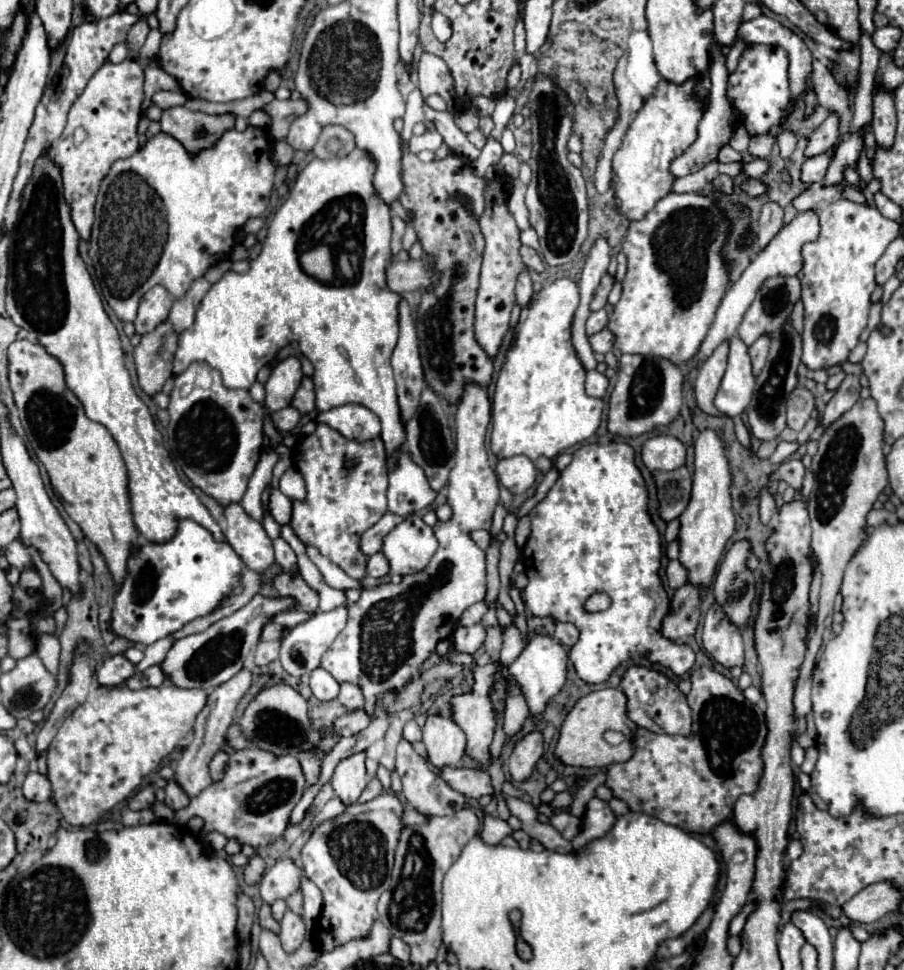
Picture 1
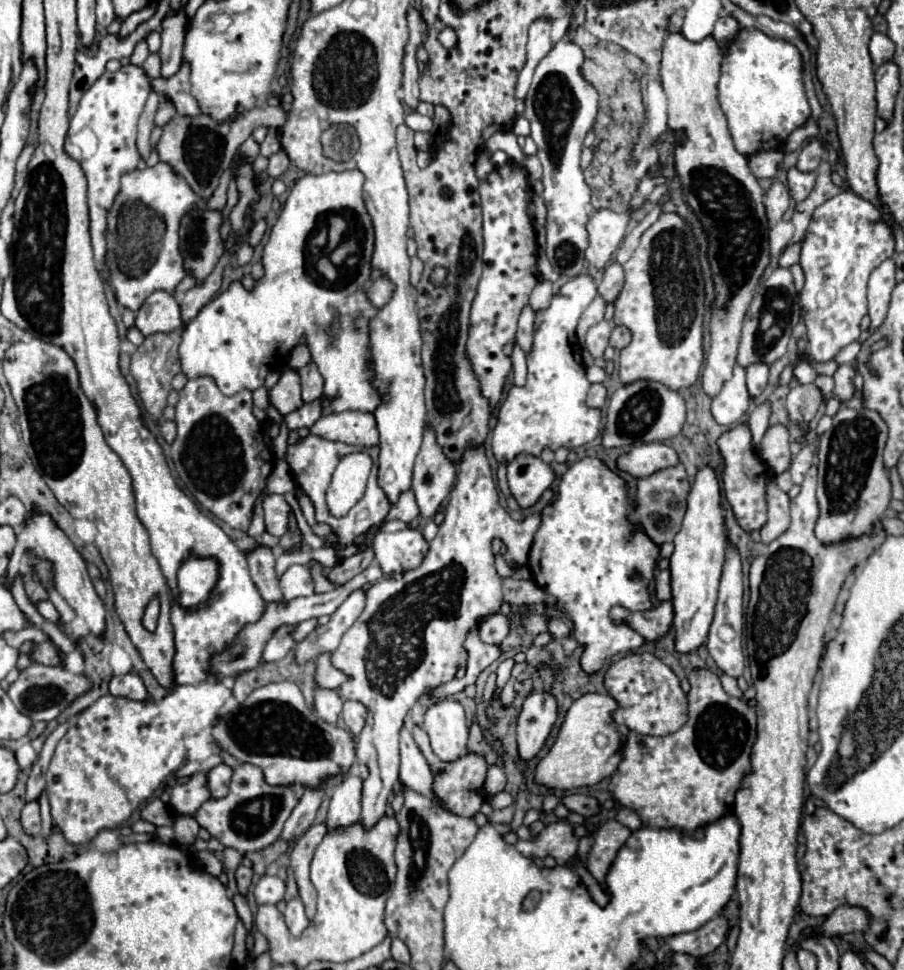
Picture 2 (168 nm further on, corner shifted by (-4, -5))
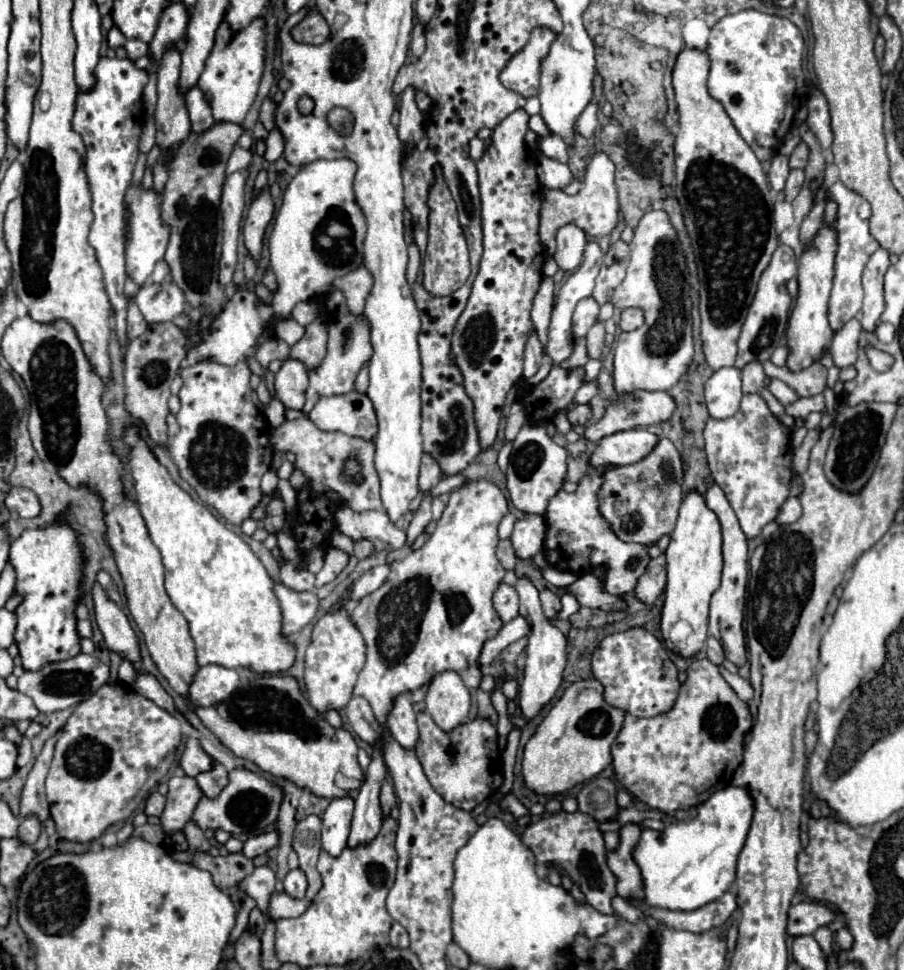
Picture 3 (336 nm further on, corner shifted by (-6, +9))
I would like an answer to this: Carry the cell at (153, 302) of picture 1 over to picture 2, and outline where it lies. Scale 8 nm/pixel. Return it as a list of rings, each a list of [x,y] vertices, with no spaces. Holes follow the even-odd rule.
[[[158,290],[146,298],[142,308],[136,312],[136,328],[144,334],[172,332],[182,326],[180,306],[170,292]]]

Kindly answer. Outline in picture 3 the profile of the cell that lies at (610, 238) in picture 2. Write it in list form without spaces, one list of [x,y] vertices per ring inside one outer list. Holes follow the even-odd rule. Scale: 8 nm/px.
[[[596,152],[588,166],[586,166],[586,176],[584,176],[584,186],[576,196],[566,196],[564,192],[558,190],[546,190],[544,192],[544,202],[540,210],[540,240],[546,248],[546,252],[552,256],[556,250],[556,232],[558,228],[566,224],[574,224],[582,228],[586,234],[592,238],[610,234],[620,220],[620,204],[616,198],[616,186],[614,186],[614,164],[604,152]]]

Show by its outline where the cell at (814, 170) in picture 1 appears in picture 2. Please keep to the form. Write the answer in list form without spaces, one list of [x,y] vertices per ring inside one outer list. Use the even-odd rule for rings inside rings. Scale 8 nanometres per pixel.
[[[798,168],[788,170],[788,184],[790,184],[790,194],[796,202],[802,202],[814,188],[816,174],[814,172],[800,172]]]

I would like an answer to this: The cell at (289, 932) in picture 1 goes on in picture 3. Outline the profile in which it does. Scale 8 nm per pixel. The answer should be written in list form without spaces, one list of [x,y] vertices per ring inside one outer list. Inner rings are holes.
[[[294,868],[294,870],[290,870],[290,872],[286,874],[286,878],[284,878],[284,890],[286,890],[292,898],[304,898],[306,888],[308,888],[306,874],[304,874],[300,868]]]

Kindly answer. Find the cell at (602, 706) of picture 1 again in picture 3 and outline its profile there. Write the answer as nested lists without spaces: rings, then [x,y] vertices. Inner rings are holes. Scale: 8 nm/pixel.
[[[598,680],[574,682],[564,690],[560,700],[542,718],[542,722],[538,724],[534,736],[526,742],[524,758],[522,758],[522,778],[524,778],[524,784],[532,792],[542,794],[542,796],[564,794],[564,792],[572,790],[576,784],[582,784],[582,782],[594,778],[596,774],[600,774],[612,762],[610,746],[612,746],[612,742],[616,740],[616,736],[622,728],[626,712],[606,704],[602,692],[604,692],[604,686]]]

